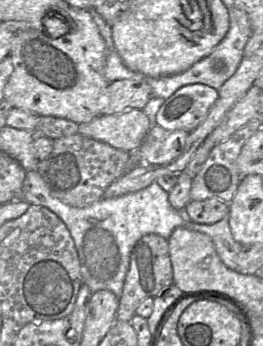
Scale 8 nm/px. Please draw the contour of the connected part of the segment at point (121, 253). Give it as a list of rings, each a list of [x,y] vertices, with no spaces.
[[[37,170],[27,171],[19,199],[30,205],[46,207],[63,221],[77,250],[82,284],[86,284],[92,293],[109,290],[119,299],[129,269],[130,256],[137,242],[147,234],[157,234],[168,240],[178,227],[208,235],[213,240],[221,261],[229,269],[237,271],[237,257],[242,244],[232,236],[229,214],[215,224],[192,222],[183,211],[177,211],[170,205],[168,192],[164,191],[155,181],[137,192],[110,199],[102,198],[88,207],[76,208],[52,196]]]

